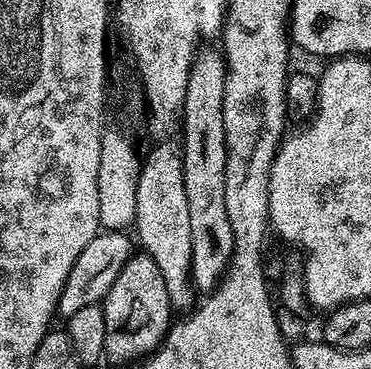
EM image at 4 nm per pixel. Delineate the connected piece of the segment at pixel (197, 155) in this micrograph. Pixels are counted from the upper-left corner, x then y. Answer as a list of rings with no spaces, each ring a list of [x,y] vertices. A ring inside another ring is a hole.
[[[207,46],[201,47],[196,53],[196,57],[192,60],[190,66],[190,78],[186,82],[186,98],[182,109],[182,132],[184,128],[184,140],[182,139],[182,159],[184,161],[184,185],[186,186],[186,206],[190,210],[190,238],[192,239],[192,286],[197,293],[208,294],[212,289],[220,285],[224,278],[228,266],[232,262],[232,251],[236,249],[236,239],[234,238],[234,230],[230,230],[230,218],[226,218],[226,158],[228,151],[226,150],[226,126],[223,118],[222,98],[226,94],[226,65],[224,64],[223,55],[219,51],[216,52]]]

